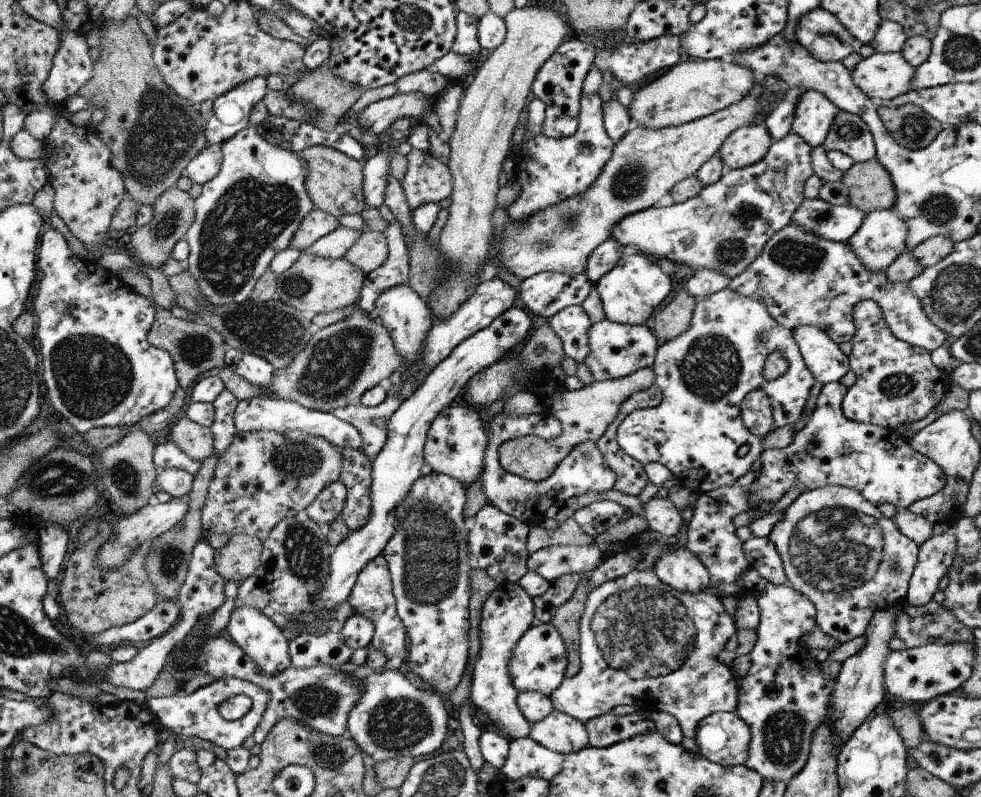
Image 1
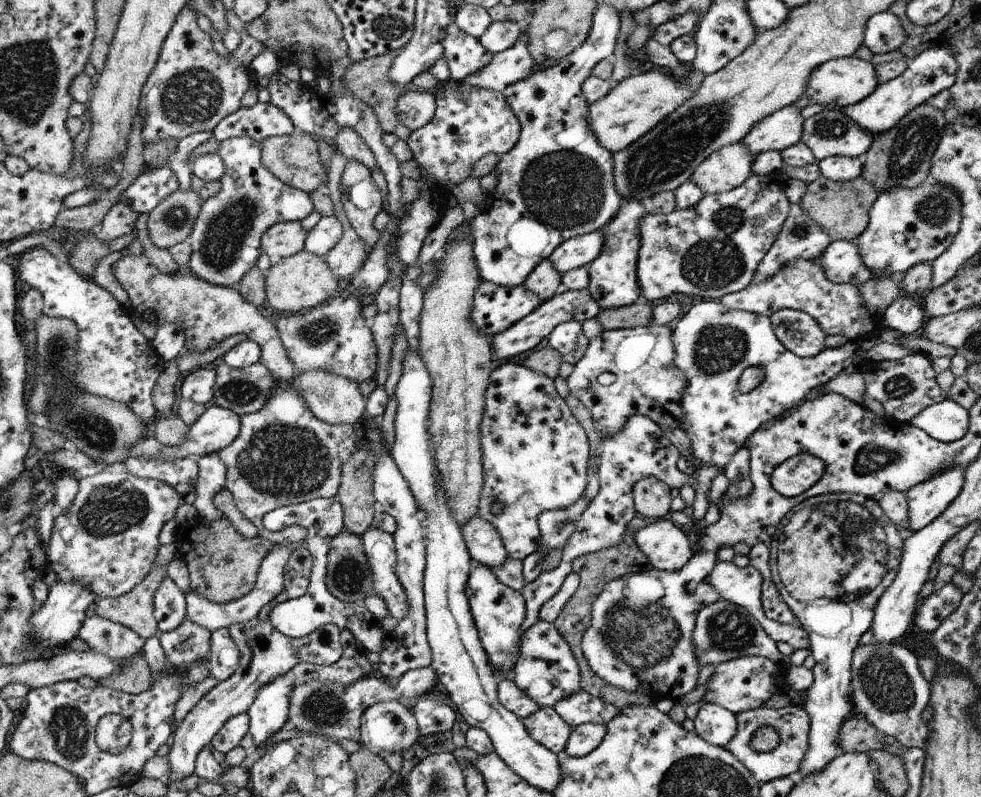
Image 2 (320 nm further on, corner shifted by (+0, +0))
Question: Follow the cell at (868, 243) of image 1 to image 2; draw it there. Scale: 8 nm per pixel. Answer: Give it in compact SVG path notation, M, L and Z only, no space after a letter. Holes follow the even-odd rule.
M832 241L815 261L822 267L826 278L839 285L858 286L874 278L874 271L864 266L853 241Z

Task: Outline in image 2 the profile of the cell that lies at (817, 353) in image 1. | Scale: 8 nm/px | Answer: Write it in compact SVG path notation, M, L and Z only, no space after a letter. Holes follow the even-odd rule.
M780 309L769 317L774 334L787 351L799 357L813 357L824 350L826 334L818 321L804 311Z

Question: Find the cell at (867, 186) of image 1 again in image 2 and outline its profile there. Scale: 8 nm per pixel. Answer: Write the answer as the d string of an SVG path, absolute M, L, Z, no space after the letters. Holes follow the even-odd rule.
M820 176L807 184L806 192L804 192L799 206L802 212L806 213L811 218L812 222L819 224L824 229L824 232L827 232L831 241L853 241L866 230L869 223L870 209L878 197L879 192L877 188L871 182L865 181L861 176L846 182L834 182L829 178Z

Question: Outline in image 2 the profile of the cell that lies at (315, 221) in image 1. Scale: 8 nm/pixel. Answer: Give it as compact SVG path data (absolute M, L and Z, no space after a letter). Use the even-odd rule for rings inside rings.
M300 221L278 223L270 228L262 238L262 252L273 261L292 256L303 249L307 232L302 229Z

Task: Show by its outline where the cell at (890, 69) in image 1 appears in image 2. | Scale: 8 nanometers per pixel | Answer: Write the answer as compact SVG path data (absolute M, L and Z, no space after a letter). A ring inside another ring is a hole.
M854 55L838 57L814 68L807 78L803 96L806 94L810 102L816 106L826 107L828 104L835 104L841 109L871 95L878 86L876 75L874 65L868 61L856 58Z

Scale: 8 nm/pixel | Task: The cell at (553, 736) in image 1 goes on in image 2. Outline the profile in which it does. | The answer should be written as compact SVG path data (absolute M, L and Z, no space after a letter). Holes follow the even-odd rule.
M540 707L534 714L521 721L528 734L538 744L545 746L557 755L563 754L571 733L571 726L568 726L552 707Z

